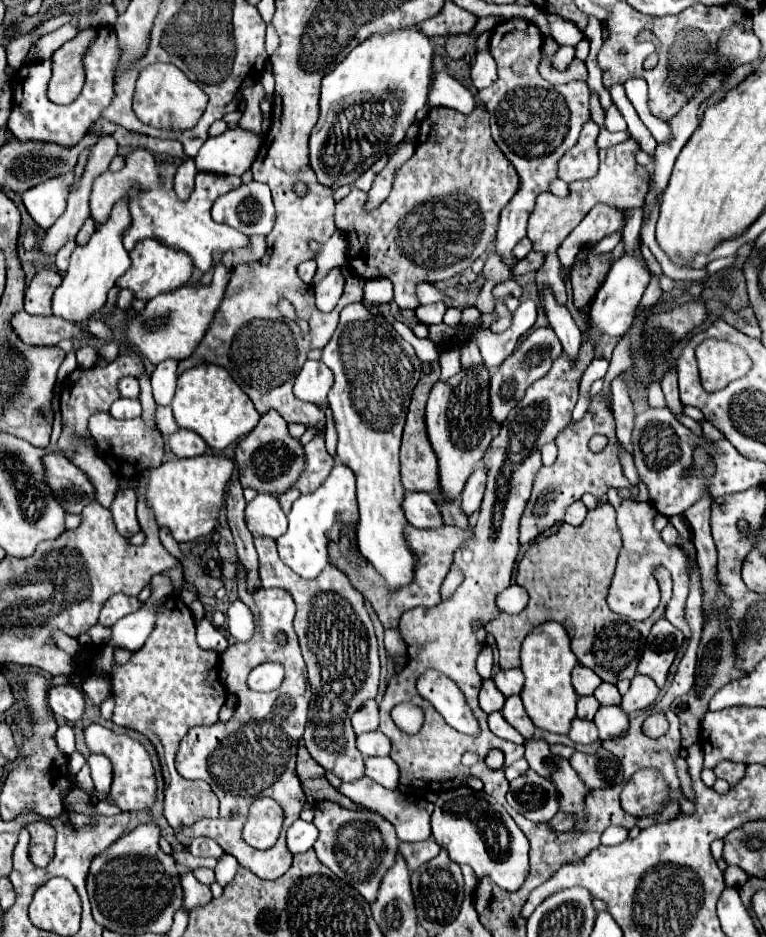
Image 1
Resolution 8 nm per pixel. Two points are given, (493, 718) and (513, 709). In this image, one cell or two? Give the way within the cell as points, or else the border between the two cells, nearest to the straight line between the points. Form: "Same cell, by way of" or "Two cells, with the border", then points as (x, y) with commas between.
Two cells, with the border (501, 711), (504, 719), (526, 739)

